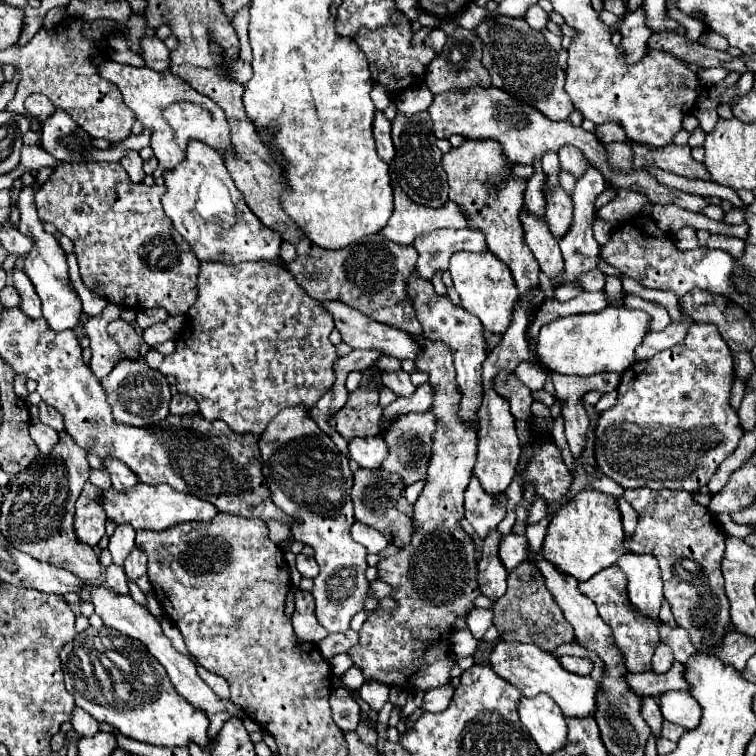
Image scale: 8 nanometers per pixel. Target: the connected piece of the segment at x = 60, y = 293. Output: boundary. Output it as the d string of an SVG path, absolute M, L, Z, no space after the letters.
M24 187L18 199L18 209L20 209L20 225L18 229L22 233L26 233L28 237L32 237L34 247L32 251L26 255L24 259L24 273L28 275L28 279L32 281L40 301L42 301L42 313L44 319L48 321L48 325L54 331L64 331L64 329L74 329L78 325L80 319L80 299L76 297L76 293L72 291L72 285L68 281L68 265L66 265L66 255L60 249L58 241L54 239L54 235L46 233L42 229L42 221L38 217L36 205L34 205L34 189L32 187Z

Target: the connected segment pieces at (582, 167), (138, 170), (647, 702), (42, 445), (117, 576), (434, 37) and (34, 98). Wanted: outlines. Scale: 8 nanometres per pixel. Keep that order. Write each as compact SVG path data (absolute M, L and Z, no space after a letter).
M563 146L558 151L558 157L560 157L560 167L562 169L570 171L574 177L584 175L584 171L586 171L586 157L584 157L584 153L578 147Z
M128 151L128 155L120 161L120 165L126 167L126 171L128 171L128 175L130 175L132 181L144 181L146 173L142 171L142 163L144 161L140 159L140 155L136 151Z
M642 697L640 713L642 713L644 721L652 727L652 731L660 735L660 729L662 729L662 721L664 721L664 719L662 719L662 713L660 713L658 703L656 703L652 697Z
M34 421L34 423L32 423L30 435L32 435L32 439L36 441L36 445L38 445L38 449L40 449L42 453L48 453L48 451L54 447L54 443L58 441L58 433L56 433L52 427L42 425L40 421Z
M110 565L104 573L106 577L106 583L116 591L116 593L128 593L128 581L126 581L126 575L124 575L124 569L122 565Z
M432 29L430 35L424 39L424 47L436 51L436 55L440 55L444 43L446 43L446 33L442 29Z
M38 93L30 95L30 97L26 99L24 107L26 107L26 113L28 113L30 117L38 119L38 121L50 119L52 111L56 111L56 107L52 105L52 101L48 101L44 95L38 95Z

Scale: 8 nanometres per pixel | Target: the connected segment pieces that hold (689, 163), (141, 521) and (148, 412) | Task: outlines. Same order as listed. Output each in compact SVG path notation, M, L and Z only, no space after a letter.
M630 143L634 149L634 167L644 169L646 165L658 165L664 171L688 177L688 179L702 179L702 181L712 181L708 179L708 171L704 171L704 165L700 161L694 161L690 147L678 147L678 145L668 145L656 151L648 151L636 143Z
M138 483L128 491L116 491L116 489L104 491L102 507L108 519L116 521L118 525L130 523L134 529L152 529L152 531L162 531L186 521L208 521L220 513L216 511L216 507L212 507L212 503L204 499L184 495L180 491L172 491L172 487L168 485L146 485L146 483Z
M122 359L116 363L114 371L110 371L104 379L102 385L108 395L108 403L112 407L112 415L120 423L130 423L130 425L152 425L158 419L168 417L168 405L170 405L170 383L168 379L158 371L148 367L144 361L136 359Z

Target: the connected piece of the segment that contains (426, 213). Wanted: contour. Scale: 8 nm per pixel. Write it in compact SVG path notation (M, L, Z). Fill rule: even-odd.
M392 183L392 187L394 187L394 213L388 225L380 231L382 237L400 245L412 245L412 239L428 231L468 227L464 213L460 213L460 209L456 209L456 205L452 205L450 201L438 209L420 207L418 203L412 203L404 195L398 183Z

